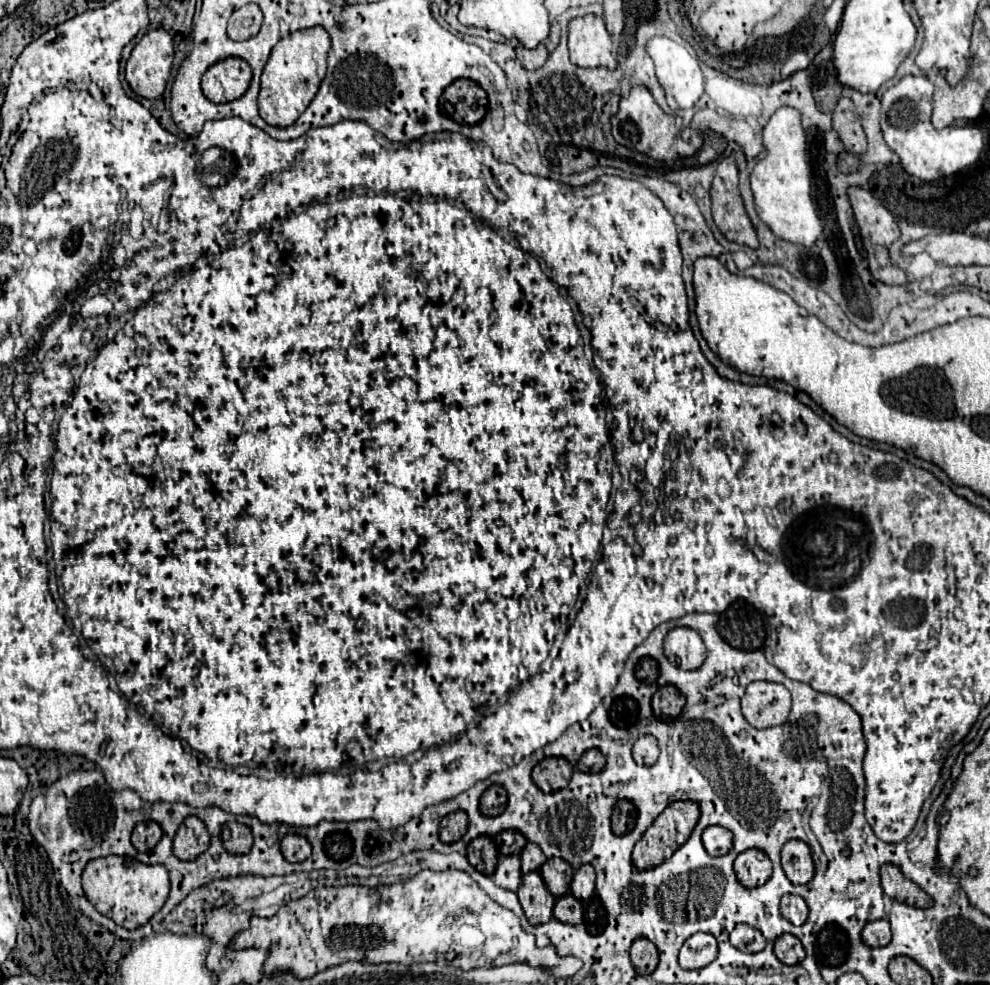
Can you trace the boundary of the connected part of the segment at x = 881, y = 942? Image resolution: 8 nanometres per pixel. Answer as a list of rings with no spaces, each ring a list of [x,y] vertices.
[[[873,920],[861,932],[861,938],[867,946],[887,946],[891,942],[891,930],[887,920]]]

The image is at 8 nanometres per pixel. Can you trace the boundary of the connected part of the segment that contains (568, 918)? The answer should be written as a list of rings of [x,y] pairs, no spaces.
[[[567,894],[567,896],[557,898],[553,916],[565,924],[581,924],[583,922],[583,906],[579,900],[575,900],[575,896]]]

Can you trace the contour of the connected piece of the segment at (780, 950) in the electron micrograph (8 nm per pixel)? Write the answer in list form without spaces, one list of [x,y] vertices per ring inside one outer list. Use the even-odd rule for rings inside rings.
[[[781,934],[775,940],[775,954],[783,964],[799,964],[805,958],[803,944],[793,934]]]

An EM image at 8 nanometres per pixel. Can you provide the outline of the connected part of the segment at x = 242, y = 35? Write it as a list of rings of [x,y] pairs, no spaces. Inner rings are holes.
[[[245,4],[243,8],[235,10],[229,18],[227,34],[231,40],[249,40],[261,28],[263,12],[257,4]]]

